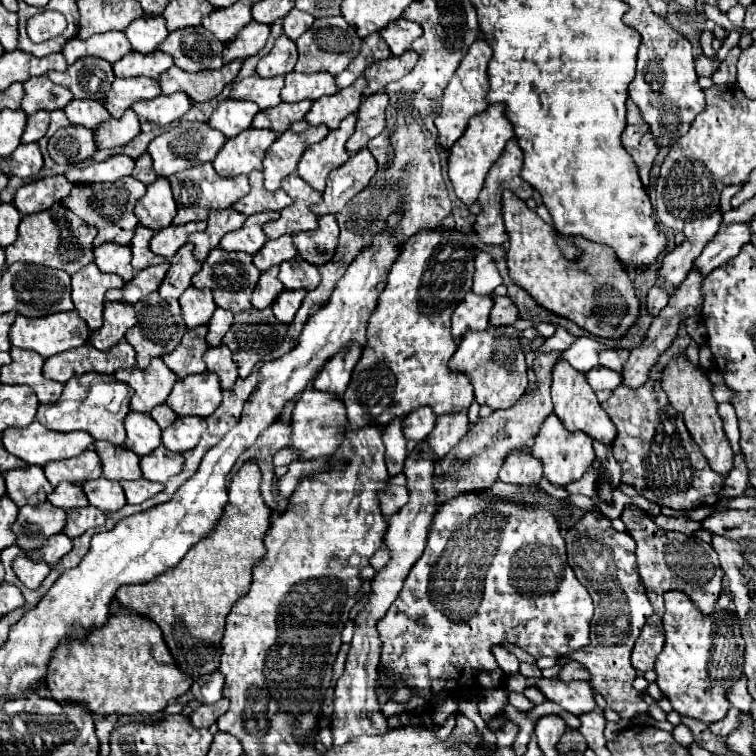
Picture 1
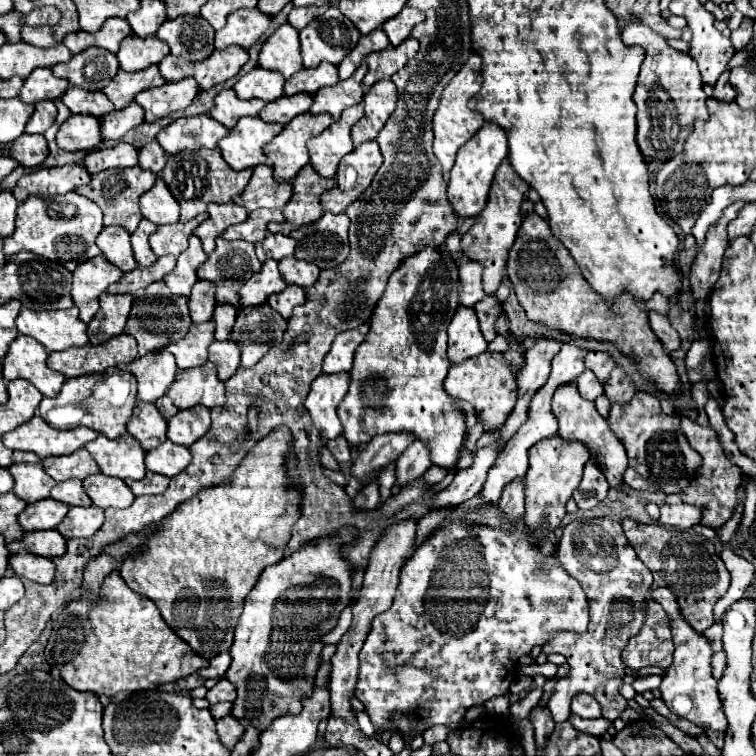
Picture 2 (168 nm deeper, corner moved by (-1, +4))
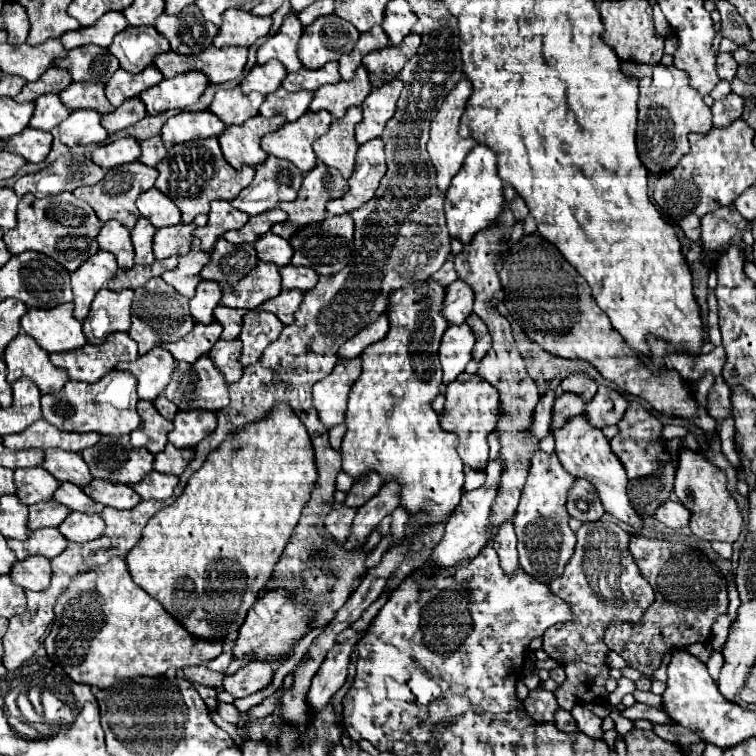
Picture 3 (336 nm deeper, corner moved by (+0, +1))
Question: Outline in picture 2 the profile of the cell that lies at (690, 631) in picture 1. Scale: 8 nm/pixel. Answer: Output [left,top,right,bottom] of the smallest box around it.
[650,588,728,732]

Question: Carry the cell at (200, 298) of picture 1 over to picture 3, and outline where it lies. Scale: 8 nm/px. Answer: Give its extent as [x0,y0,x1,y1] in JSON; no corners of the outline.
[191,281,221,323]

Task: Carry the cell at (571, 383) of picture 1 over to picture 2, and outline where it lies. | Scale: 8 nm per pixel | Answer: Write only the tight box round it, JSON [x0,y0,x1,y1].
[552,384,628,490]

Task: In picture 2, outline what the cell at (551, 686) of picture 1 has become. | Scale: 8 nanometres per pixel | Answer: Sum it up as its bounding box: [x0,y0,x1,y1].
[572,694,600,718]

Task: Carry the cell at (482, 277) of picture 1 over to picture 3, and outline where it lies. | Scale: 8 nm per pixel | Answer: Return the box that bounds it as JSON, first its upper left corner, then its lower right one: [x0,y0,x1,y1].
[443,281,475,325]

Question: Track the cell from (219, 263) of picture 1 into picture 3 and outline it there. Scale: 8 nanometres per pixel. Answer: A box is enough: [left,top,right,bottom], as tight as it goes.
[199,239,257,287]

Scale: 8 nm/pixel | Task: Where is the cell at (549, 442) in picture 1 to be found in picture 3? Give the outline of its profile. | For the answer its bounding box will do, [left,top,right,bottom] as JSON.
[513,449,575,583]

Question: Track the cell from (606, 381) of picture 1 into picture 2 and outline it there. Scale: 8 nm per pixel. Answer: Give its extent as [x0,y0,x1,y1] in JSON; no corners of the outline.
[574,370,604,400]

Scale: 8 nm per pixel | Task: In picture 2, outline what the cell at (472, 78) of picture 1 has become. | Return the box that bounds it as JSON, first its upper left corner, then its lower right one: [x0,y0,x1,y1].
[434,52,484,176]

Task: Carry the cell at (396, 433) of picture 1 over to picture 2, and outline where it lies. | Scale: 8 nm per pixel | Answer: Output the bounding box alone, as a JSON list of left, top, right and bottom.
[376,464,394,508]

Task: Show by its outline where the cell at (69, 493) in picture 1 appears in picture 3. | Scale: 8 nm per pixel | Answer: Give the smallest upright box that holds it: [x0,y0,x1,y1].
[55,483,103,513]

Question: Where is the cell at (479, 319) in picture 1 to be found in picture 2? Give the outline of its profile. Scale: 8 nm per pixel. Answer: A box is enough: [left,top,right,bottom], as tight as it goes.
[448,308,488,364]

